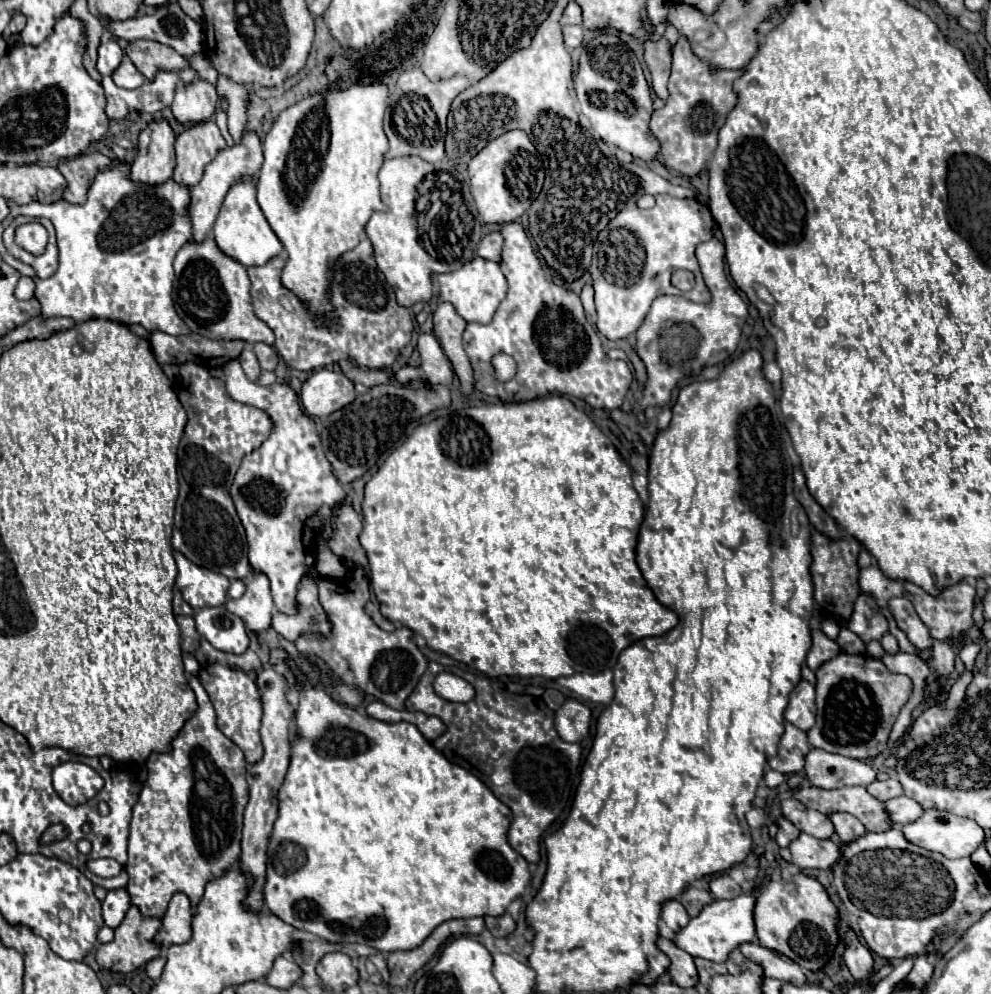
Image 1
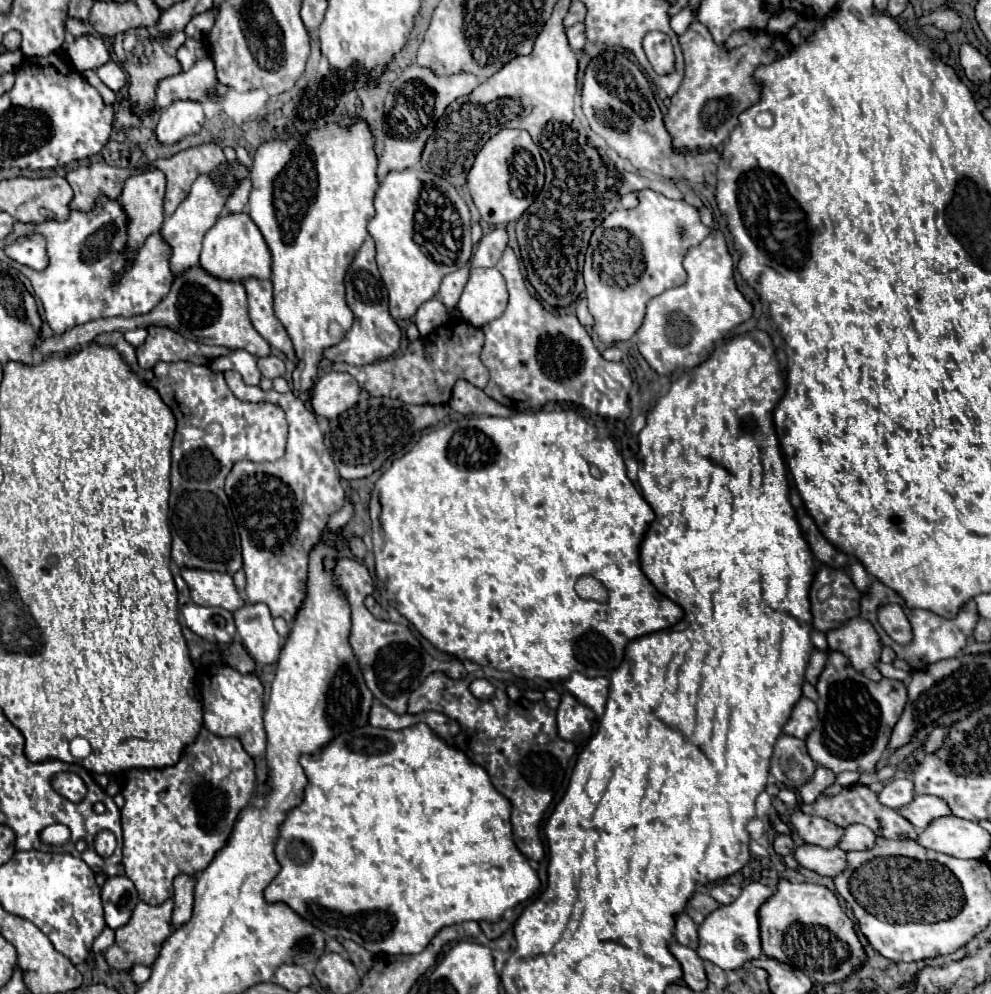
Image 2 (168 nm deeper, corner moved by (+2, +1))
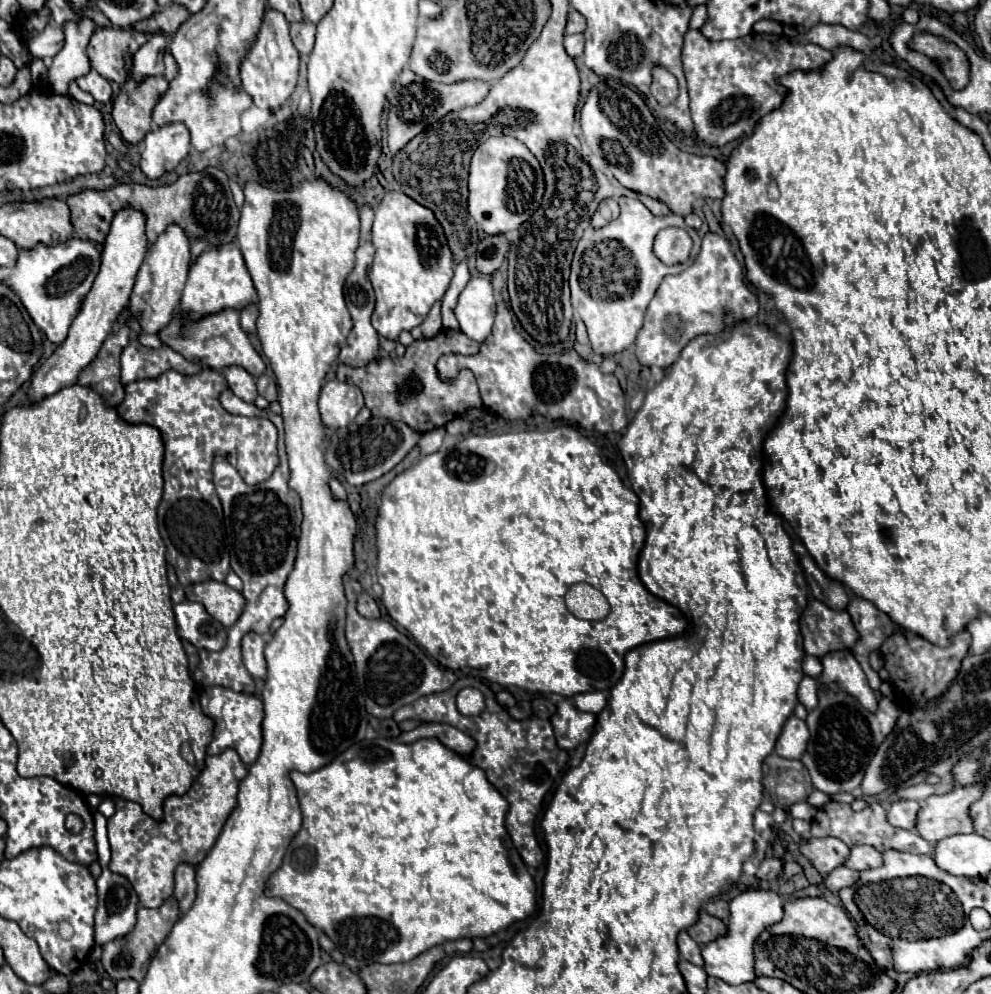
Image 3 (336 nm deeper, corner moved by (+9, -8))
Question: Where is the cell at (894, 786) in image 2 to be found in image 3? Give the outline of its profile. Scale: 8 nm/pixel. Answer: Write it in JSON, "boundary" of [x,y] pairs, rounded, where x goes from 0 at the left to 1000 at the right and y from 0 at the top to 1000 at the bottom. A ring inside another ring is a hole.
{"boundary":[[[903,806],[895,816],[895,824],[903,832],[923,834],[927,814],[929,814],[929,810],[925,806]]]}

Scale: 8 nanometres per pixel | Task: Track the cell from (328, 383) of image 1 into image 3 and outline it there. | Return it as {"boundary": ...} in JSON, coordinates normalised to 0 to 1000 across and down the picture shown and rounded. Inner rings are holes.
{"boundary":[[[340,381],[330,383],[322,399],[322,415],[328,430],[350,430],[366,411],[366,395],[362,389],[344,385]]]}

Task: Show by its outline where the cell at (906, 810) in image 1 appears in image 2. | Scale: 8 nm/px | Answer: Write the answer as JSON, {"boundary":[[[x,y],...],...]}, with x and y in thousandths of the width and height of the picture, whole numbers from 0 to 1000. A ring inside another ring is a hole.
{"boundary":[[[924,801],[920,807],[912,809],[906,815],[906,819],[912,821],[918,829],[922,829],[922,833],[932,835],[932,831],[936,831],[936,827],[940,827],[940,823],[957,821],[959,815],[957,815],[955,807],[945,801]]]}

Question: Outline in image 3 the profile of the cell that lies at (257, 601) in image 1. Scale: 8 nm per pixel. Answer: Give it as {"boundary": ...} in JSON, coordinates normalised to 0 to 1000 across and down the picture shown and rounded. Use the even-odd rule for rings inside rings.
{"boundary":[[[251,637],[245,641],[245,667],[257,683],[267,683],[269,679],[269,667],[265,661],[265,653],[267,653],[267,643],[263,639]]]}

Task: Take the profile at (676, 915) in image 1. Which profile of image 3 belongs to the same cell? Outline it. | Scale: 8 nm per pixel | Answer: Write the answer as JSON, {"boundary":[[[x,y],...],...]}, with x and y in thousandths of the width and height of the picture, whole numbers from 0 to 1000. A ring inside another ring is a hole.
{"boundary":[[[687,937],[685,939],[685,945],[683,945],[683,951],[685,951],[685,957],[687,957],[687,961],[695,967],[695,969],[699,969],[699,971],[703,971],[703,973],[709,973],[709,963],[707,963],[707,953],[693,941],[693,937]]]}

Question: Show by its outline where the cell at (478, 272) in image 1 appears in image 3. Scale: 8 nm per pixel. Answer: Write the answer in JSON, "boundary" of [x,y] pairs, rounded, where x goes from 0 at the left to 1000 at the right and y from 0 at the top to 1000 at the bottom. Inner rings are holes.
{"boundary":[[[477,279],[471,285],[463,297],[459,317],[473,341],[487,345],[493,339],[499,323],[499,297],[491,279]]]}

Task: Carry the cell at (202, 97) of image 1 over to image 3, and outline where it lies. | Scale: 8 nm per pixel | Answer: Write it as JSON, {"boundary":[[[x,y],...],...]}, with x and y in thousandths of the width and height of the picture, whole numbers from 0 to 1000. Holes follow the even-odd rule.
{"boundary":[[[183,124],[154,130],[142,146],[142,172],[148,180],[173,174],[191,154],[191,132]]]}

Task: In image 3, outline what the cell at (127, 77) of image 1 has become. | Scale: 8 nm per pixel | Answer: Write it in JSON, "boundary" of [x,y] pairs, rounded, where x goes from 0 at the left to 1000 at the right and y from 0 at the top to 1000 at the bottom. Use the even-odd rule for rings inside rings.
{"boundary":[[[94,69],[86,77],[80,77],[78,79],[78,86],[84,92],[92,94],[94,100],[100,102],[100,104],[112,102],[112,86],[110,86],[110,81],[108,79],[102,79],[102,75],[98,75],[98,71],[94,71]]]}

